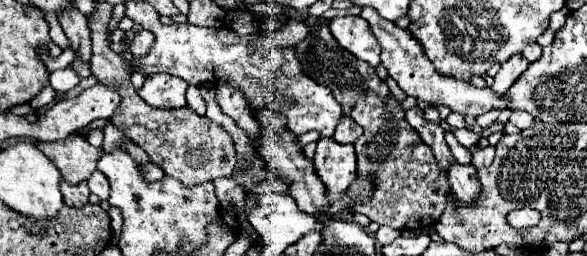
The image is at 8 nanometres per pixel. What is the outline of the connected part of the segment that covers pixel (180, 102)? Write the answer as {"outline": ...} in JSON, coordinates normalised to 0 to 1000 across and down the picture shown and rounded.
{"outline":[[[259,289],[249,305],[235,367],[262,422],[307,422],[317,414],[317,344],[320,328],[310,320],[310,305],[296,305],[290,289]]]}

